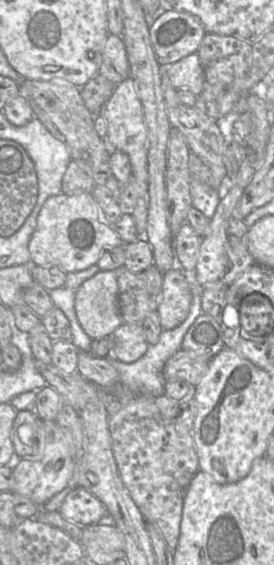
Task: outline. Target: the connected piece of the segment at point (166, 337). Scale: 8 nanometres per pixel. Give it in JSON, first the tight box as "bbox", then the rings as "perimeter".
{"bbox":[106,272,203,406],"perimeter":[[[194,272],[185,273],[192,295],[191,306],[186,319],[174,329],[163,330],[158,342],[155,345],[149,345],[146,353],[141,358],[132,363],[127,364],[117,360],[113,356],[106,356],[107,358],[110,358],[111,363],[117,369],[119,374],[119,381],[114,386],[106,390],[110,393],[111,398],[117,399],[122,406],[129,401],[133,401],[138,396],[157,398],[158,396],[164,394],[164,384],[166,379],[163,375],[163,369],[165,363],[177,351],[182,349],[181,346],[184,335],[193,322],[197,319],[197,317],[203,314],[201,307],[202,287],[197,282]]]}

